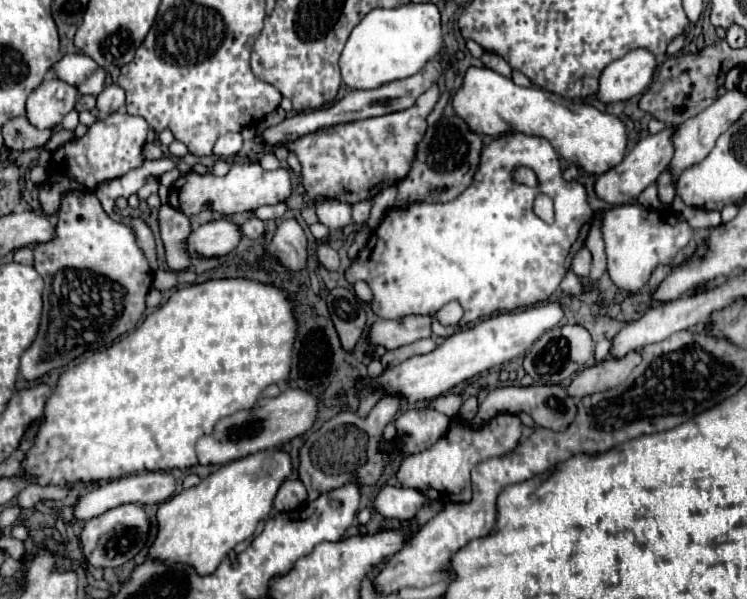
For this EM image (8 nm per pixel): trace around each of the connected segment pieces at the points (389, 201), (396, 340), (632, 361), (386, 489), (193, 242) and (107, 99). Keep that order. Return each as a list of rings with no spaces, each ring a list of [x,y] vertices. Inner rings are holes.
[[[389,186],[389,188],[381,190],[381,194],[377,194],[377,196],[373,198],[371,214],[369,214],[369,220],[367,220],[369,230],[375,230],[375,228],[381,224],[383,216],[387,214],[387,210],[391,210],[393,206],[395,206],[395,188]]]
[[[409,314],[397,320],[377,320],[371,328],[371,342],[385,346],[387,350],[411,344],[421,338],[431,336],[431,320],[429,316]]]
[[[629,352],[621,360],[607,358],[605,362],[595,364],[595,366],[579,372],[573,378],[571,386],[567,388],[567,394],[573,396],[573,398],[585,398],[589,394],[619,386],[633,372],[633,368],[639,366],[639,364],[641,364],[641,354],[639,352]]]
[[[383,486],[375,496],[375,510],[389,520],[405,520],[409,516],[415,516],[415,512],[427,504],[429,498],[413,488]]]
[[[213,220],[213,222],[201,224],[189,236],[187,250],[191,256],[199,254],[203,258],[229,254],[239,244],[239,238],[241,238],[239,230],[241,228],[237,224],[227,220]]]
[[[119,84],[107,86],[99,96],[97,96],[97,108],[99,116],[109,116],[125,106],[125,90]]]

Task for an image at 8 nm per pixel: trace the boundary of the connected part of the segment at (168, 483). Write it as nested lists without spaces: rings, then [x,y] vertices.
[[[141,472],[141,474],[135,474],[135,476],[127,476],[127,478],[119,478],[119,480],[113,480],[113,482],[107,482],[95,490],[91,490],[89,494],[85,494],[83,498],[77,500],[75,504],[75,518],[81,520],[81,522],[87,522],[119,504],[161,504],[165,500],[169,500],[175,492],[175,480],[169,472]]]

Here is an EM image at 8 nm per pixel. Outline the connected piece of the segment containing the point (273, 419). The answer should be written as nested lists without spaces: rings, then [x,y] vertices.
[[[289,388],[277,398],[259,398],[251,410],[241,410],[235,412],[233,416],[219,420],[215,432],[203,436],[197,442],[199,464],[227,464],[231,460],[239,460],[261,450],[277,448],[293,440],[295,436],[307,432],[315,422],[315,414],[317,414],[317,398],[307,390]]]

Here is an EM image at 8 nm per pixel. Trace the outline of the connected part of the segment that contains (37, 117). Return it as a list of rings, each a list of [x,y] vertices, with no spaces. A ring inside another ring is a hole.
[[[59,78],[43,80],[43,84],[33,90],[27,98],[27,118],[37,128],[55,128],[61,124],[63,116],[71,112],[81,94],[75,86]]]

